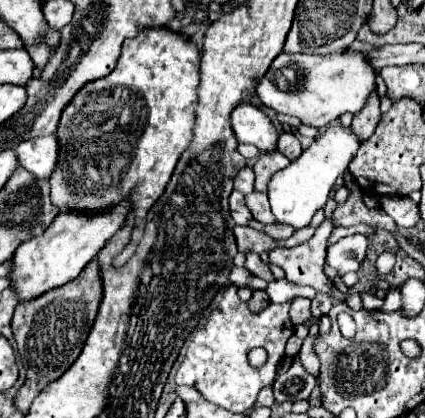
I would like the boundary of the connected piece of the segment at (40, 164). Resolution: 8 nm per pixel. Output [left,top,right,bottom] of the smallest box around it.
[16,136,58,178]

